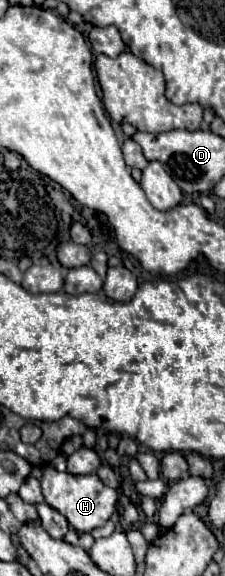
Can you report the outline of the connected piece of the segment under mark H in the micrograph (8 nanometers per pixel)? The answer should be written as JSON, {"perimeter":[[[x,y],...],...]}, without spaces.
{"perimeter":[[[46,465],[40,483],[42,483],[44,501],[56,511],[60,511],[68,519],[70,527],[74,527],[78,533],[90,533],[92,529],[102,527],[116,509],[118,493],[112,487],[104,485],[94,473],[92,475],[72,475],[72,473],[60,473],[52,465]]]}

